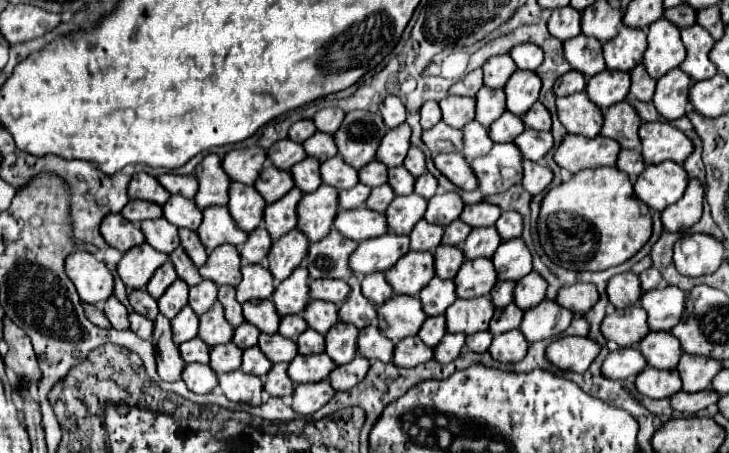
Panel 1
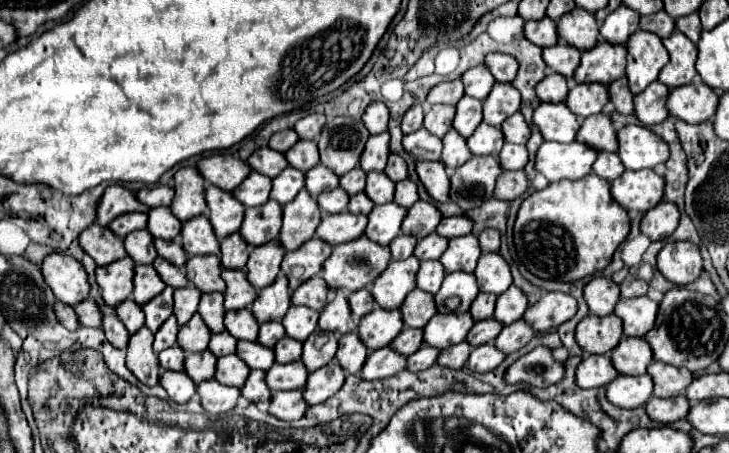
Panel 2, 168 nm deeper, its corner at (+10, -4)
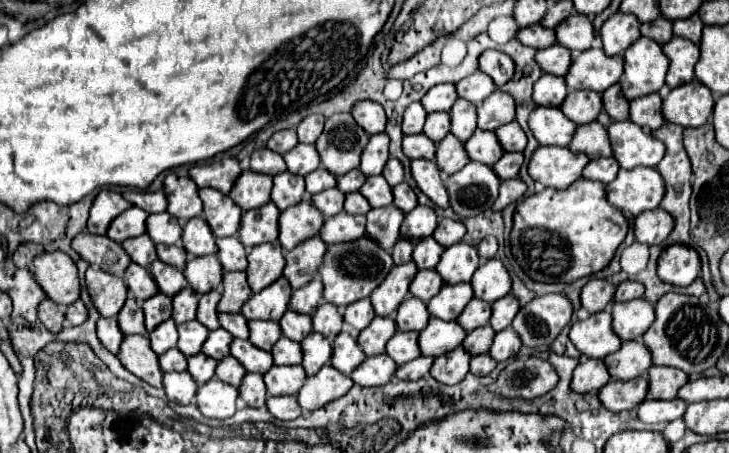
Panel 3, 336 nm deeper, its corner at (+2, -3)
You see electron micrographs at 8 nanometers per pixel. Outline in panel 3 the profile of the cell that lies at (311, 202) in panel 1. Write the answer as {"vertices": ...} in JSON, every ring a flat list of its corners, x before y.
{"vertices":[[303,200,297,206,283,210,279,216,279,240,283,250,293,250,297,244,317,236,321,226,323,216,311,200]]}

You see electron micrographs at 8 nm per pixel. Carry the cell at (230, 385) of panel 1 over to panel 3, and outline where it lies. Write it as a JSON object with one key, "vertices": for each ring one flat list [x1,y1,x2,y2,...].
{"vertices":[[211,378,197,390,197,406,203,416,225,420,235,414,237,396,239,396,239,390,235,386,229,386,217,378]]}

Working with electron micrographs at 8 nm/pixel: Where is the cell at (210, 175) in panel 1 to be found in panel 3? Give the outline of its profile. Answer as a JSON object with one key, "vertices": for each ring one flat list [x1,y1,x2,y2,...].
{"vertices":[[169,174,165,178,165,192,169,198,167,212,179,220,189,220,203,214,203,202,199,198,199,186,189,174]]}

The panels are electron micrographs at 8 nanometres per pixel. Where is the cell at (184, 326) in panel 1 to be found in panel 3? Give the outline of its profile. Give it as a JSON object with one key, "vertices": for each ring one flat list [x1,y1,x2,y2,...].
{"vertices":[[169,318,169,320,165,320,163,324,159,324,159,326,149,334,149,338,151,338,151,346,155,348,157,354,163,354,163,352,175,348,175,346,177,346,177,340,179,340,179,338,177,338,177,324,175,324,175,320]]}

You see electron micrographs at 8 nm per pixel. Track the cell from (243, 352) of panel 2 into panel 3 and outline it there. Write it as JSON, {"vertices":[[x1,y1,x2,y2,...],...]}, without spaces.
{"vertices":[[233,340,231,354,245,366,247,372,261,372,261,374,265,374,273,366,271,352,255,348,249,340]]}

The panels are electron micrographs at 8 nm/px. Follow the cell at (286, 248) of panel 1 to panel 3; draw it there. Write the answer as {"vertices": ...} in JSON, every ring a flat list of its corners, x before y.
{"vertices":[[279,240,253,246,247,260,249,260,247,280,253,292,261,292,269,284,273,284,283,274,285,268,285,256]]}

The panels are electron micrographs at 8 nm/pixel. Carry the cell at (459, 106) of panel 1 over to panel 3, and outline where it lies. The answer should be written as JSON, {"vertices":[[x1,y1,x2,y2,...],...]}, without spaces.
{"vertices":[[433,112,427,116,423,134,427,134,435,142,441,142,449,134,449,128,451,128,449,112]]}

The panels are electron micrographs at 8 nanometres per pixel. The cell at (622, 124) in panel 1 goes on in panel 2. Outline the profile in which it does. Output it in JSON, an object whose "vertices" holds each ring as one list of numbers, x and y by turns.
{"vertices":[[603,113,587,117,581,123,575,141,581,141,581,143,589,145,591,149,609,151,609,153,615,153,619,147,611,119,609,119,609,115,603,115]]}

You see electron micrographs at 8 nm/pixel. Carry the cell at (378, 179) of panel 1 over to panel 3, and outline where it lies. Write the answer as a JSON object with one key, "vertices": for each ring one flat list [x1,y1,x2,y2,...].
{"vertices":[[357,168,357,170,351,170,351,172,347,172,345,176,341,176,339,180,337,180,337,188,341,190,341,192,345,192,345,194,349,194,349,192,355,192,355,190,359,190,363,184,365,184,365,174]]}

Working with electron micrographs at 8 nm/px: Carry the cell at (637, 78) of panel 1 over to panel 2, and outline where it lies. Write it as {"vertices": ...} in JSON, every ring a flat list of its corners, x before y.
{"vertices":[[621,77,609,85,609,101,615,105,615,109,621,115,631,115,633,113,633,95,627,87,627,79]]}

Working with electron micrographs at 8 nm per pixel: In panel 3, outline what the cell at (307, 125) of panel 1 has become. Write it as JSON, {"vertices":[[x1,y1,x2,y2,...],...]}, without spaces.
{"vertices":[[279,130,279,132,275,132,275,134,269,138,267,148,275,150,275,152,279,152,279,154,285,154,285,152,289,152,291,148,295,148,297,142,299,142,299,140,297,140,295,130]]}

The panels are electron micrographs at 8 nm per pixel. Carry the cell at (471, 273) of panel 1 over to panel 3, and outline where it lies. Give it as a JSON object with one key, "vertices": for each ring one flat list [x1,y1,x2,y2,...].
{"vertices":[[467,282,461,284,445,284,441,292,427,302,431,316,441,320,457,320,459,314,473,298,473,288]]}

